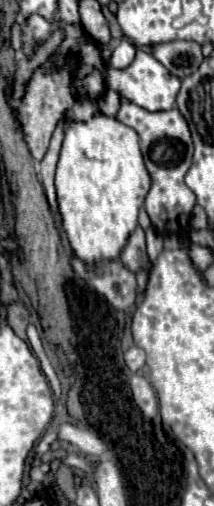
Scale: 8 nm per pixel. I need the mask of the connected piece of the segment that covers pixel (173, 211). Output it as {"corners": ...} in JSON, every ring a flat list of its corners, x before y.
{"corners":[[120,96,120,102,122,104,116,114,116,120,120,120,122,124,138,132,140,148,144,154,144,164,152,178,152,186,144,202,146,212,152,220,152,226,156,226,160,234,184,236,190,224,192,208,196,204,196,196,184,184,184,176,192,164,192,152,194,152,188,122,184,120,178,108,172,108,168,112,148,112,122,96]]}

